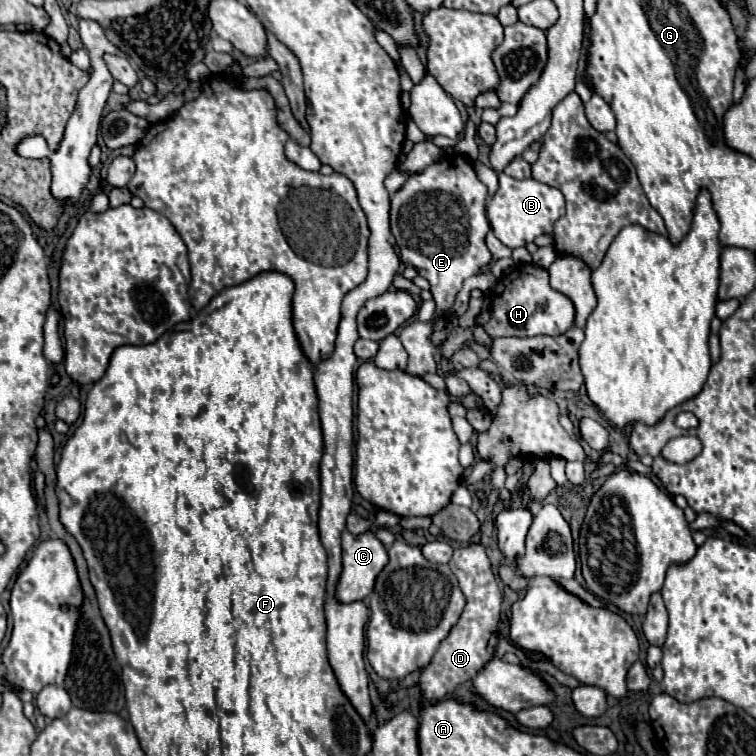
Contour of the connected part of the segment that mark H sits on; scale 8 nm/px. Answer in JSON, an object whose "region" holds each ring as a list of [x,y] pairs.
{"region":[[[537,264],[517,266],[509,276],[497,282],[489,298],[491,298],[491,318],[483,328],[491,338],[507,338],[507,336],[527,338],[539,334],[557,336],[567,332],[575,324],[573,302],[565,294],[551,288],[549,270]]]}

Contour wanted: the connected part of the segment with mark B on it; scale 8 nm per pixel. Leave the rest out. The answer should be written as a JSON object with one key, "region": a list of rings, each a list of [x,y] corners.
{"region":[[[499,174],[499,190],[487,202],[487,218],[493,234],[509,248],[525,246],[541,234],[553,236],[553,224],[565,214],[565,198],[557,188],[551,188],[533,178],[515,180],[507,174]]]}

